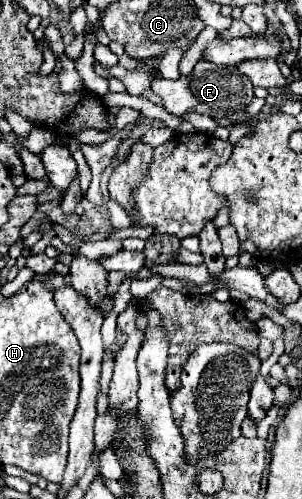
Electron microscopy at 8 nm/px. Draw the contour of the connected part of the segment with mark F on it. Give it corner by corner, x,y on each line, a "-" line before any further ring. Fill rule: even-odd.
199,60
189,76
179,76
177,80
153,78
151,90
163,98
163,108
169,114
183,116
189,112
197,112
197,114
207,114
213,120
229,116
239,108
247,108
253,100
253,84
249,84
249,80
245,80
245,76
239,74
235,66
221,68
205,60

